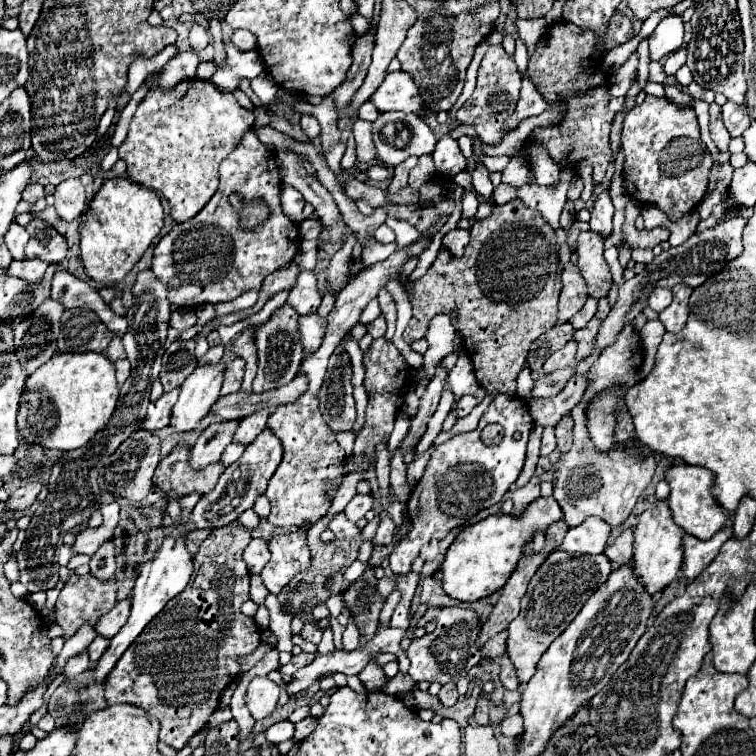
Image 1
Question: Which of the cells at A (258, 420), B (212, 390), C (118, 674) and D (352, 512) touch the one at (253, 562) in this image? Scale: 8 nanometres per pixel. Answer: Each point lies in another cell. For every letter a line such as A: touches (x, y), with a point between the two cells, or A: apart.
A: apart
B: apart
C: touches (244, 559)
D: apart

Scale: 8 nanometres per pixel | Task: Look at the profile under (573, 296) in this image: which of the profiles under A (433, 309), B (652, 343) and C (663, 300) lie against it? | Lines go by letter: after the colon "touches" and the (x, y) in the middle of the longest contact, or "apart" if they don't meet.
A: touches (559, 294)
B: apart
C: apart

